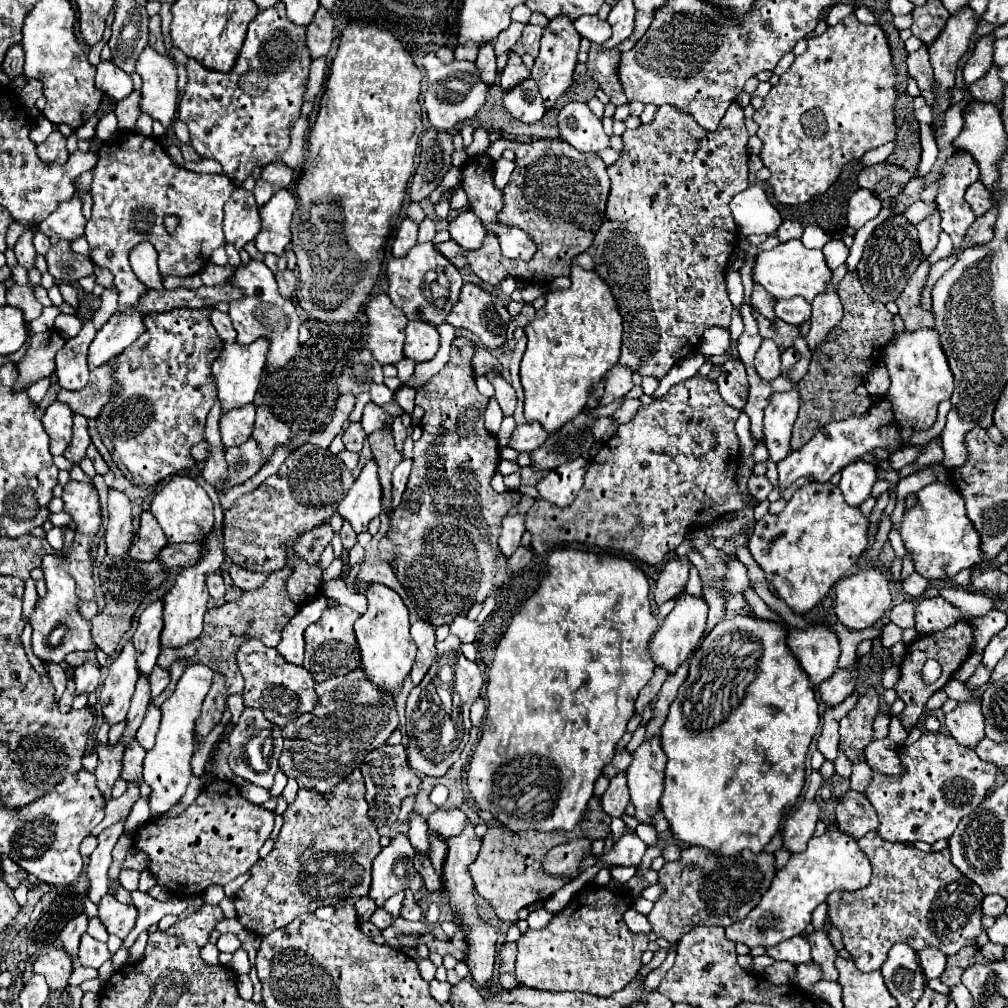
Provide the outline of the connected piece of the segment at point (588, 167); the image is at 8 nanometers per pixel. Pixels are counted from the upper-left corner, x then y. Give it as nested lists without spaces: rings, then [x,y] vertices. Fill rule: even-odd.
[[[496,140],[488,148],[490,152],[504,152],[506,148],[516,152],[516,168],[510,182],[504,188],[504,210],[500,212],[500,222],[522,228],[538,246],[538,252],[530,262],[504,258],[500,244],[494,234],[486,234],[480,250],[466,252],[454,240],[436,244],[436,250],[452,262],[456,268],[470,266],[472,272],[494,288],[510,274],[530,284],[548,284],[558,276],[570,276],[572,260],[586,252],[600,228],[606,212],[606,200],[610,194],[610,178],[606,166],[598,154],[578,152],[568,142],[554,140],[534,140],[528,144],[512,140]],[[580,226],[590,226],[584,230]]]

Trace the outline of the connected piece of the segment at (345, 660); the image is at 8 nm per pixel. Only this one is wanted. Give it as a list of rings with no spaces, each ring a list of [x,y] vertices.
[[[328,606],[320,620],[316,620],[314,624],[310,624],[304,632],[304,640],[306,640],[306,652],[304,652],[304,668],[312,674],[312,678],[316,682],[328,680],[332,676],[344,676],[348,672],[352,672],[354,668],[360,666],[360,650],[356,646],[356,638],[354,638],[354,622],[360,614],[346,608],[346,606]]]

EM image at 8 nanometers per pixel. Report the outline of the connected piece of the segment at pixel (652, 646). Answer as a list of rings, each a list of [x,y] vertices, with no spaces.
[[[682,594],[676,602],[676,608],[664,618],[662,626],[658,632],[652,636],[648,644],[648,652],[658,668],[664,668],[668,674],[674,674],[676,668],[694,652],[694,648],[700,644],[706,628],[706,616],[708,616],[708,606],[702,598],[686,596]]]

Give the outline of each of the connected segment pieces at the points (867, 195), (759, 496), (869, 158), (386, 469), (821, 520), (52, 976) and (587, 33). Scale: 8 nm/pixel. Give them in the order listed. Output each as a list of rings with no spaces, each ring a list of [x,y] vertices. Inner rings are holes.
[[[856,190],[848,202],[848,226],[862,228],[880,212],[880,200],[868,190]]]
[[[750,476],[750,480],[748,480],[748,490],[752,492],[752,494],[756,494],[756,500],[766,500],[766,496],[772,492],[772,484],[770,484],[770,480],[766,478],[766,476]]]
[[[894,142],[884,144],[884,146],[880,146],[880,148],[874,148],[874,150],[866,152],[866,156],[860,160],[860,166],[862,166],[862,168],[868,168],[868,166],[874,166],[874,164],[878,164],[878,162],[884,162],[892,150],[894,150]]]
[[[380,430],[380,432],[372,432],[368,436],[370,442],[370,450],[372,450],[372,458],[376,460],[380,472],[380,486],[384,490],[384,514],[390,516],[392,506],[390,506],[390,486],[392,486],[392,470],[402,462],[402,454],[396,452],[394,448],[394,438],[388,430]]]
[[[808,482],[794,492],[780,514],[766,514],[754,526],[748,548],[778,596],[796,614],[804,614],[812,610],[862,556],[868,546],[868,524],[870,520],[860,508],[846,504],[838,486],[832,482]]]
[[[54,948],[48,954],[42,954],[34,962],[34,972],[46,976],[48,986],[52,990],[60,990],[68,986],[68,978],[72,974],[72,958],[62,950]]]
[[[580,16],[574,22],[576,32],[596,44],[604,44],[610,38],[610,24],[608,20],[600,20],[598,16]]]

